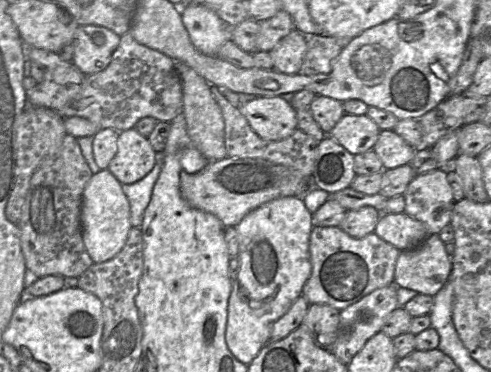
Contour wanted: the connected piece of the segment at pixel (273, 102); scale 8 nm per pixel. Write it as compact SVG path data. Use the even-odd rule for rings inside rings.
M281 96L256 97L239 111L253 131L265 140L285 139L297 129L296 109Z

